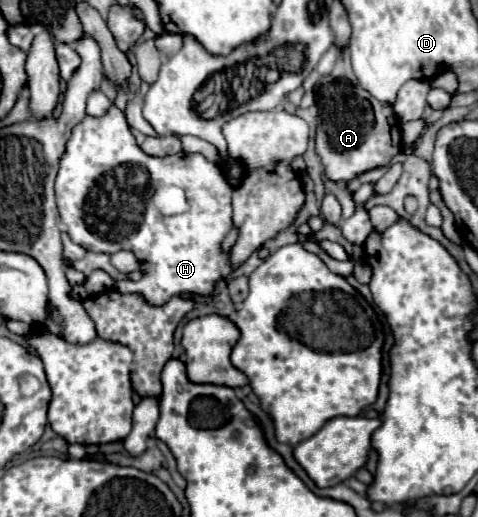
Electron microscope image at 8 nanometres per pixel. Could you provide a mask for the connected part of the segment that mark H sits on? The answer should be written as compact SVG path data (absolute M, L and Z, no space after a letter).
M111 105L105 115L85 115L85 119L75 125L65 153L59 159L59 173L55 179L57 207L61 221L67 225L69 237L93 253L111 255L115 251L131 251L137 257L143 275L139 281L129 281L125 285L115 283L115 289L121 293L137 293L155 307L181 293L203 297L211 295L215 283L227 279L235 271L235 267L231 267L229 253L221 249L221 241L233 227L231 193L233 189L221 167L199 153L171 157L145 155L135 143L123 111L115 105Z

